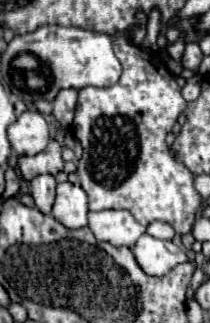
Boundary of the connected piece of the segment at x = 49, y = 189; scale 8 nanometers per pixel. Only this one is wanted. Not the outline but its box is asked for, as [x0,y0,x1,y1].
[30,176,56,214]

